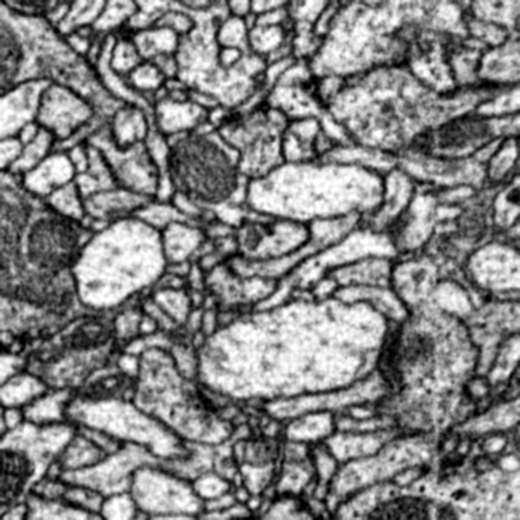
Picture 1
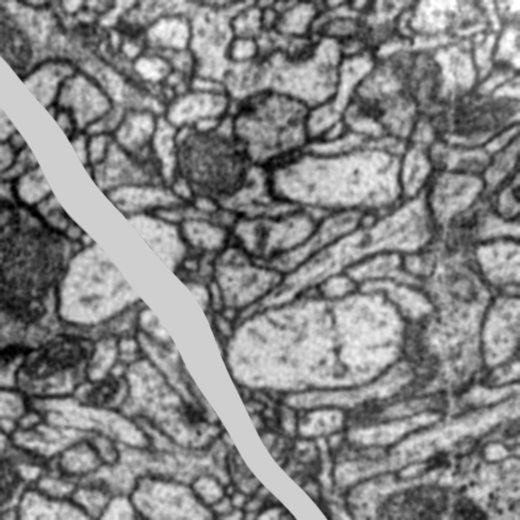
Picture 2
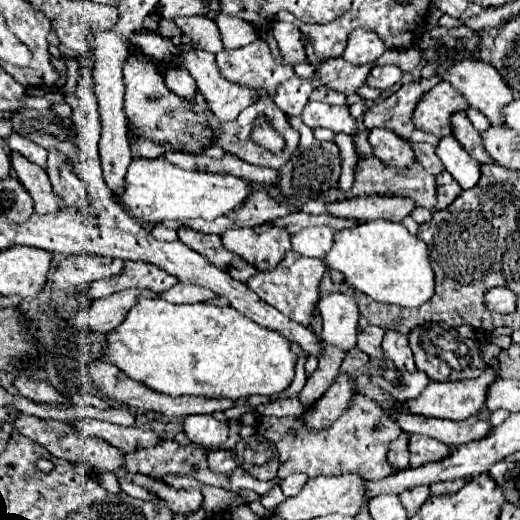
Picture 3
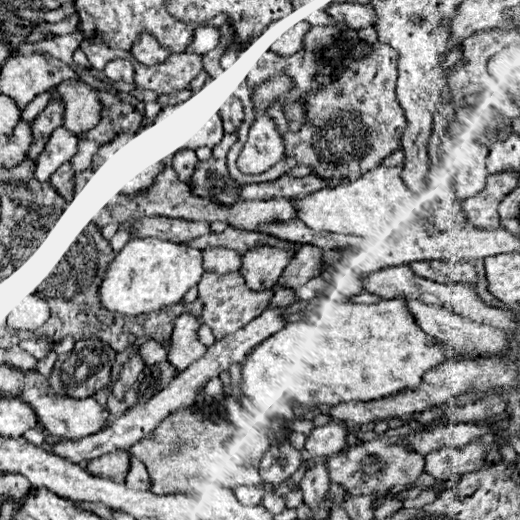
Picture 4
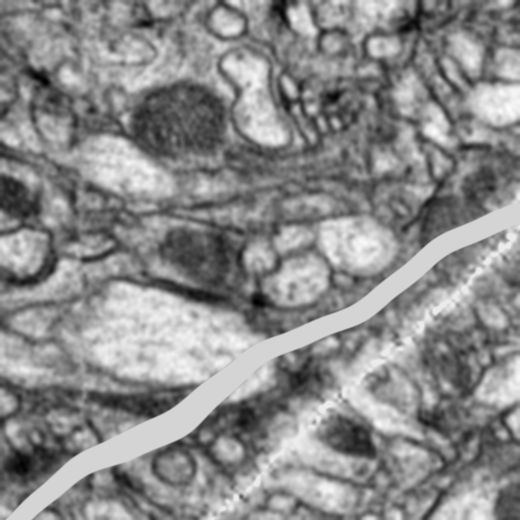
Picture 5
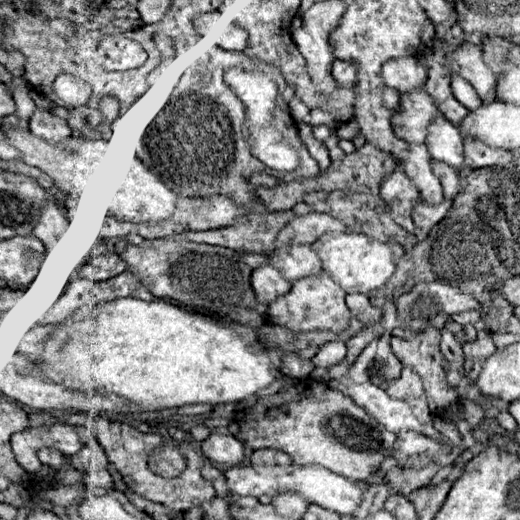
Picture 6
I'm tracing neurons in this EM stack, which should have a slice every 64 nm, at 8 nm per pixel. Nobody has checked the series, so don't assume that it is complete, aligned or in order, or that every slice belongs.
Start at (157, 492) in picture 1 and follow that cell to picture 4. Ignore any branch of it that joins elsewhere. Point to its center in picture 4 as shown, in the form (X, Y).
(219, 505)

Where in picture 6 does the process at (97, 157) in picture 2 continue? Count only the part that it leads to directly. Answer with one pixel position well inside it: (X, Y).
(382, 22)

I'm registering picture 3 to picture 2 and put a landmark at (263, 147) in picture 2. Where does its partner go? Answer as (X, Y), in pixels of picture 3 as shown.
(269, 157)

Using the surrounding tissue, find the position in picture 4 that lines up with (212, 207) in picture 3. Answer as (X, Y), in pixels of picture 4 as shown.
(314, 222)

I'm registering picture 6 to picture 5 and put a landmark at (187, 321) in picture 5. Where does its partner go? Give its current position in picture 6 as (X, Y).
(190, 335)

